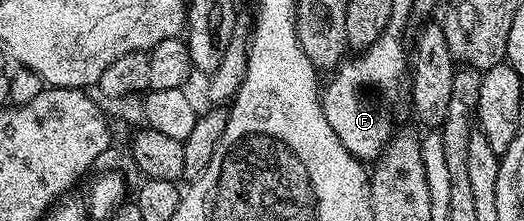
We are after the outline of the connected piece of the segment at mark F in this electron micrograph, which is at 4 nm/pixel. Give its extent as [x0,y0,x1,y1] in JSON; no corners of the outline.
[321,28,407,164]

